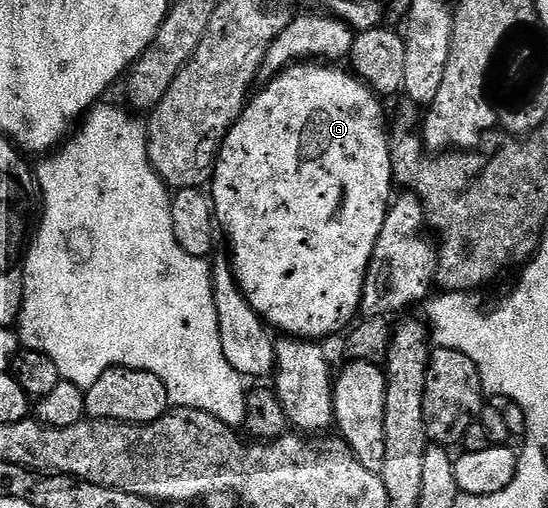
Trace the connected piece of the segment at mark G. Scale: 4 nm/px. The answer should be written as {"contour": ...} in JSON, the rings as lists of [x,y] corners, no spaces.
{"contour":[[[303,61],[286,68],[265,84],[266,88],[255,94],[247,102],[238,122],[234,124],[228,137],[222,142],[218,151],[218,160],[214,166],[212,180],[212,202],[217,226],[226,234],[230,242],[229,262],[233,266],[234,277],[238,282],[243,297],[248,305],[265,320],[275,332],[295,339],[322,341],[337,329],[338,323],[343,329],[349,328],[359,318],[362,305],[362,290],[368,273],[368,265],[372,261],[372,249],[376,249],[376,237],[380,237],[380,229],[384,229],[386,212],[392,202],[390,187],[394,183],[394,170],[390,160],[391,136],[386,135],[386,115],[382,112],[383,100],[374,94],[357,75],[349,70],[341,71],[338,65],[323,65],[318,61]]]}

